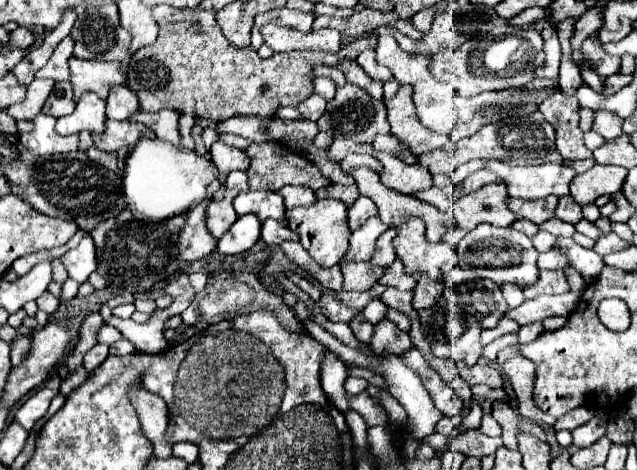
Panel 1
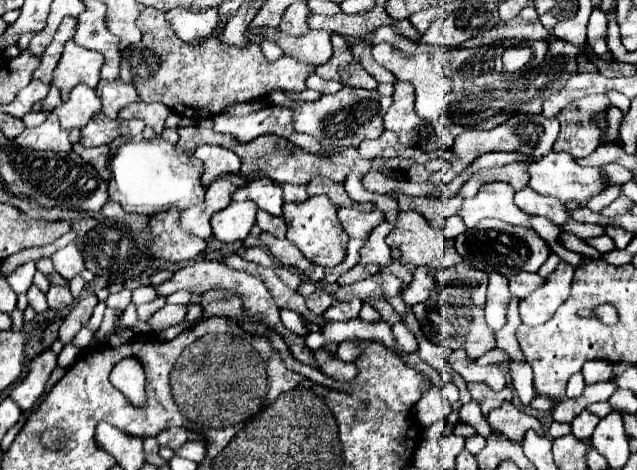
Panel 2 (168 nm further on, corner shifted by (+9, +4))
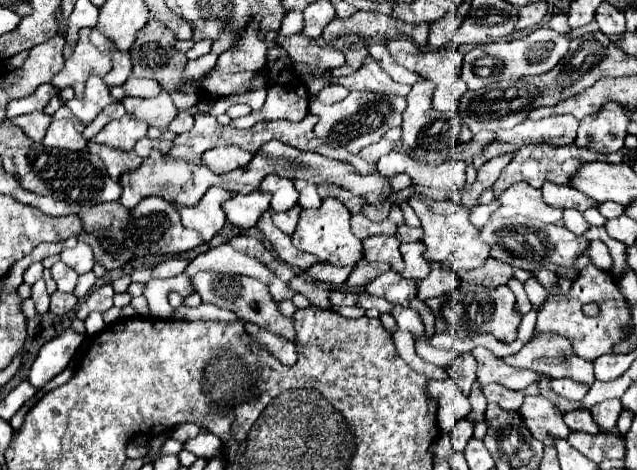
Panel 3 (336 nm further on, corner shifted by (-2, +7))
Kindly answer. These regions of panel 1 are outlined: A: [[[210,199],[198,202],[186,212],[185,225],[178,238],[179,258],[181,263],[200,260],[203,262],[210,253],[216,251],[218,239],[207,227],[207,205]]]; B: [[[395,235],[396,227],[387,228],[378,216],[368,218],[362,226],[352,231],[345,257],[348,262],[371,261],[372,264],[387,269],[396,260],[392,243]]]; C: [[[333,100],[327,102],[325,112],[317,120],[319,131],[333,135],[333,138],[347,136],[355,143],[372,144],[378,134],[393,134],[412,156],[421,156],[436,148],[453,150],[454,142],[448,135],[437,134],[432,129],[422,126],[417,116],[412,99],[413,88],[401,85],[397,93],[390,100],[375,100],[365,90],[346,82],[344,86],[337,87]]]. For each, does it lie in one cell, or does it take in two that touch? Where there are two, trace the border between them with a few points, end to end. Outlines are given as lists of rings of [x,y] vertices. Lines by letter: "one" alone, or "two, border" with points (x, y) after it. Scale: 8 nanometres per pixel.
A: one
B: two, border (386, 227), (375, 240), (370, 260)
C: two, border (384, 100), (387, 116), (390, 132)

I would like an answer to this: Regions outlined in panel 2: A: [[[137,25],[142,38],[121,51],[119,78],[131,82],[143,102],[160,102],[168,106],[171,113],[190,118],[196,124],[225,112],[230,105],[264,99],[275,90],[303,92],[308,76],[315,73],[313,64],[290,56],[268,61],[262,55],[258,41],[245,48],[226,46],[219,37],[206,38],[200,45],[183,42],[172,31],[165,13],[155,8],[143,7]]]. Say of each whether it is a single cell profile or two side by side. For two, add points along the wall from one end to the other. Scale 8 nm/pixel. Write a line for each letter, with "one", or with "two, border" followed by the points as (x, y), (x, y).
A: one

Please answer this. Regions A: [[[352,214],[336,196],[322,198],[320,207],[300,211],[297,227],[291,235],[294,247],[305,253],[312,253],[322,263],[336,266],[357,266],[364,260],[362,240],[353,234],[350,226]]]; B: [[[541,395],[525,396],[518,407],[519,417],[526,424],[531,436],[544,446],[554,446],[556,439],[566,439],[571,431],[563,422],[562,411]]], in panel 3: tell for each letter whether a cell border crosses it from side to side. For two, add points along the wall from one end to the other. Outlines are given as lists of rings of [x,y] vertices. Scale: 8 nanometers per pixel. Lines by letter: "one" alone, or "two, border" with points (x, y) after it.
A: one
B: one

